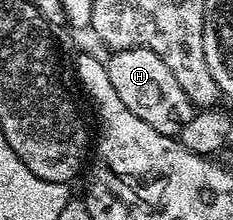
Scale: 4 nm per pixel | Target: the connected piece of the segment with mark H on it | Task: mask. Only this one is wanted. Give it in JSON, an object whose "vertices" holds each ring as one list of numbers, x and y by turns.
{"vertices":[[130,48,120,52,111,52,110,59,106,61,109,82,113,82,113,90,117,90,117,95,141,122,149,122,153,130,157,130,166,136,178,137,185,126,196,114,196,107,192,104,191,99,177,86,177,78,173,78,169,66,153,54,153,50,144,48]]}

